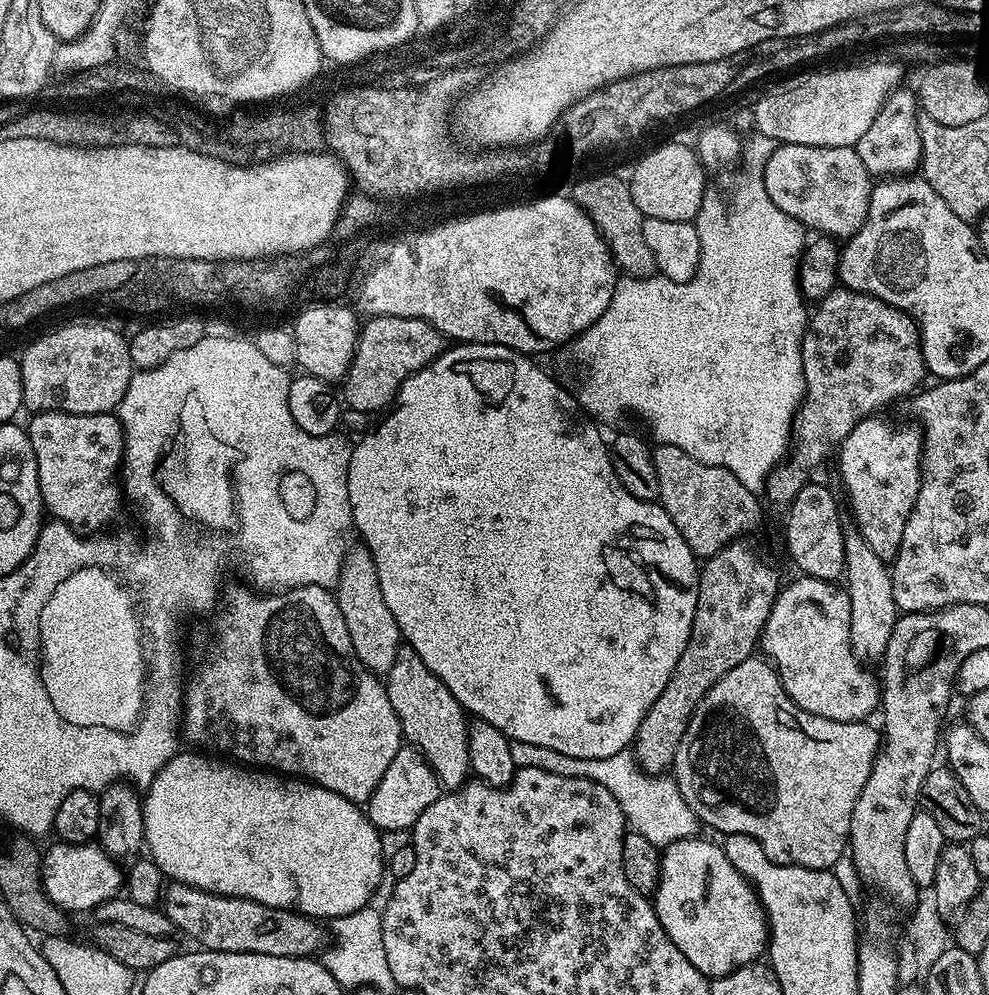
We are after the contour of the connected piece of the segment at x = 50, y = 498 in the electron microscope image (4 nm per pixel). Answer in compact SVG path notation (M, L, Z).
M37 412L26 424L30 446L38 466L40 497L49 517L61 520L77 530L87 530L96 534L116 516L122 501L122 488L118 483L118 473L124 459L124 428L115 415L100 412L97 416L79 416L65 412Z

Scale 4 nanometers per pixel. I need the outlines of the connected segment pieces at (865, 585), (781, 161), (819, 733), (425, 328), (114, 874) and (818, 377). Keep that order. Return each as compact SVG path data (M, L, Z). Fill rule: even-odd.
M855 526L844 529L844 576L846 591L850 598L850 642L852 652L857 660L883 661L886 642L890 642L890 634L896 625L898 609L894 602L892 589L892 573L889 565L874 550L870 550L870 542L862 538Z
M780 144L773 147L763 177L770 202L813 233L847 238L866 222L874 180L855 147Z
M753 654L746 662L738 662L730 674L718 678L714 686L698 702L698 706L692 711L692 717L688 719L686 730L682 734L682 742L676 751L676 757L672 760L670 769L682 798L686 798L686 806L694 810L697 821L701 825L709 824L719 834L746 834L752 836L762 846L768 860L775 864L789 864L790 866L802 866L803 868L822 868L825 870L835 869L840 855L845 855L848 848L848 827L854 806L858 802L858 794L862 794L862 786L872 773L872 767L879 756L882 747L882 736L879 731L871 728L868 722L834 722L830 718L818 718L818 714L810 714L802 710L786 694L782 686L780 676L775 667L767 659Z
M373 316L363 321L356 337L356 353L342 381L342 400L356 412L387 409L396 399L400 384L418 370L440 357L446 347L445 337L436 328L418 318Z
M55 842L43 853L41 882L45 894L51 903L66 913L91 913L102 902L112 899L122 888L122 868L116 863L99 843L66 844Z
M843 286L837 288L829 294L829 296L815 305L814 311L811 313L808 329L804 331L804 341L802 342L802 374L804 375L804 399L800 402L800 408L796 411L796 416L792 419L792 438L790 441L790 451L786 459L777 464L776 469L768 475L768 479L764 481L762 489L763 495L768 495L768 500L774 507L780 510L786 510L794 502L794 498L798 494L798 490L802 490L802 486L806 486L813 479L812 471L823 462L824 458L842 443L846 438L846 434L850 434L850 430L854 430L854 426L860 420L863 420L873 414L879 413L883 404L892 404L899 396L905 398L911 397L925 383L926 369L924 367L924 355L922 354L922 346L920 345L920 328L916 325L916 321L912 317L907 316L902 310L898 310L894 306L890 306L886 302L882 302L878 298L874 298L865 292L855 292Z

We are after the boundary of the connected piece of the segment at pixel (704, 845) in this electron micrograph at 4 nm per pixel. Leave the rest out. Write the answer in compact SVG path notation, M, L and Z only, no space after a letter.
M701 838L679 840L667 845L660 857L660 881L654 893L654 903L658 922L662 922L662 930L690 958L690 962L703 976L715 978L725 976L742 966L759 961L765 955L768 946L768 918L756 889L749 884L736 865L726 858L723 847L719 843L711 844Z

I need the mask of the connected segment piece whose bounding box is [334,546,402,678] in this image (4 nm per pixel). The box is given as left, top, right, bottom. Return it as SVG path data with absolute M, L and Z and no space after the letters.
M349 547L345 551L340 576L334 585L334 595L338 610L342 610L342 622L346 622L346 630L350 630L354 654L358 654L362 666L381 678L387 677L390 666L394 664L394 658L402 647L402 637L398 622L394 622L394 614L390 614L390 606L386 606L386 598L382 598L382 586L378 586L378 570L367 548Z

